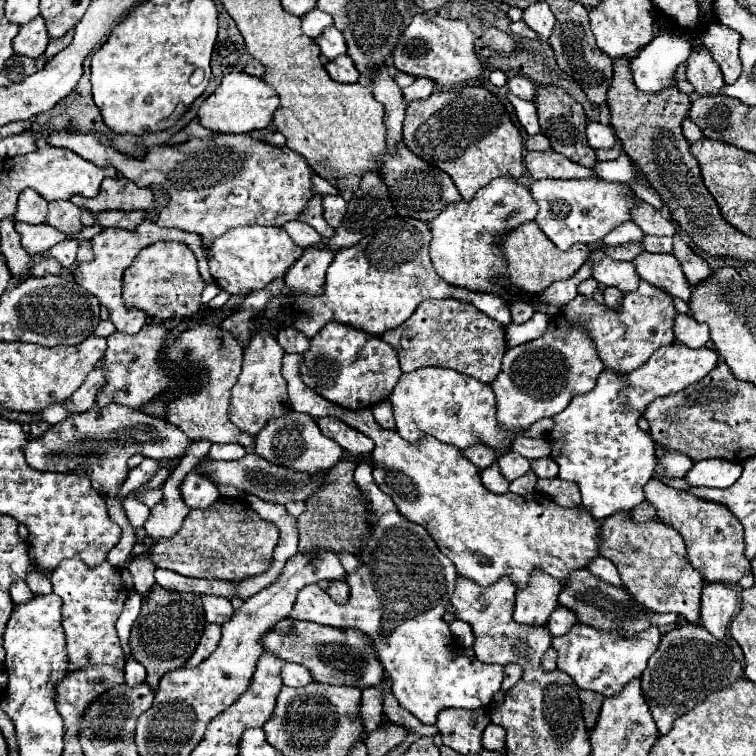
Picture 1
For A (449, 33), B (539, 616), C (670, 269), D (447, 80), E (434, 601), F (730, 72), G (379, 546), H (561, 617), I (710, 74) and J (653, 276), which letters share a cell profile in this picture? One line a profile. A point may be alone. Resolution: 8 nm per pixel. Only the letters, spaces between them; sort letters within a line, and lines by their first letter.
A D
B
C J
E G
F
H
I

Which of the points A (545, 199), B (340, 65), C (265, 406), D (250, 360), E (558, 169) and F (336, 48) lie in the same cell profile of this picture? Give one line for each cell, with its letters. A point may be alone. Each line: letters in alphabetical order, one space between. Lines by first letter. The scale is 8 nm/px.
A
B
C D
E
F

